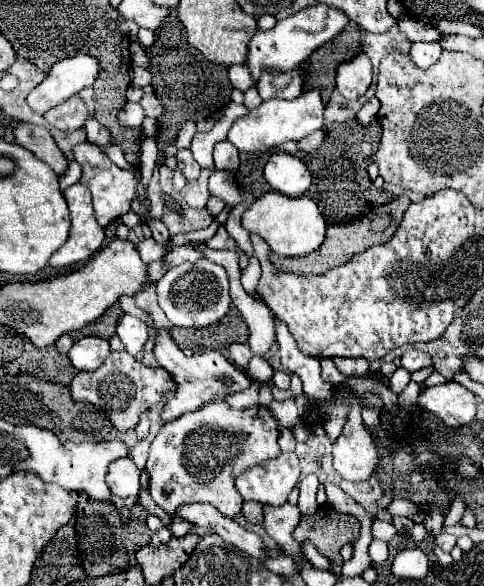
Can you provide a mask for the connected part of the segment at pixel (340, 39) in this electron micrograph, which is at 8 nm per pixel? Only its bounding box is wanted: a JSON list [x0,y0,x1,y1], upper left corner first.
[304,22,360,102]

